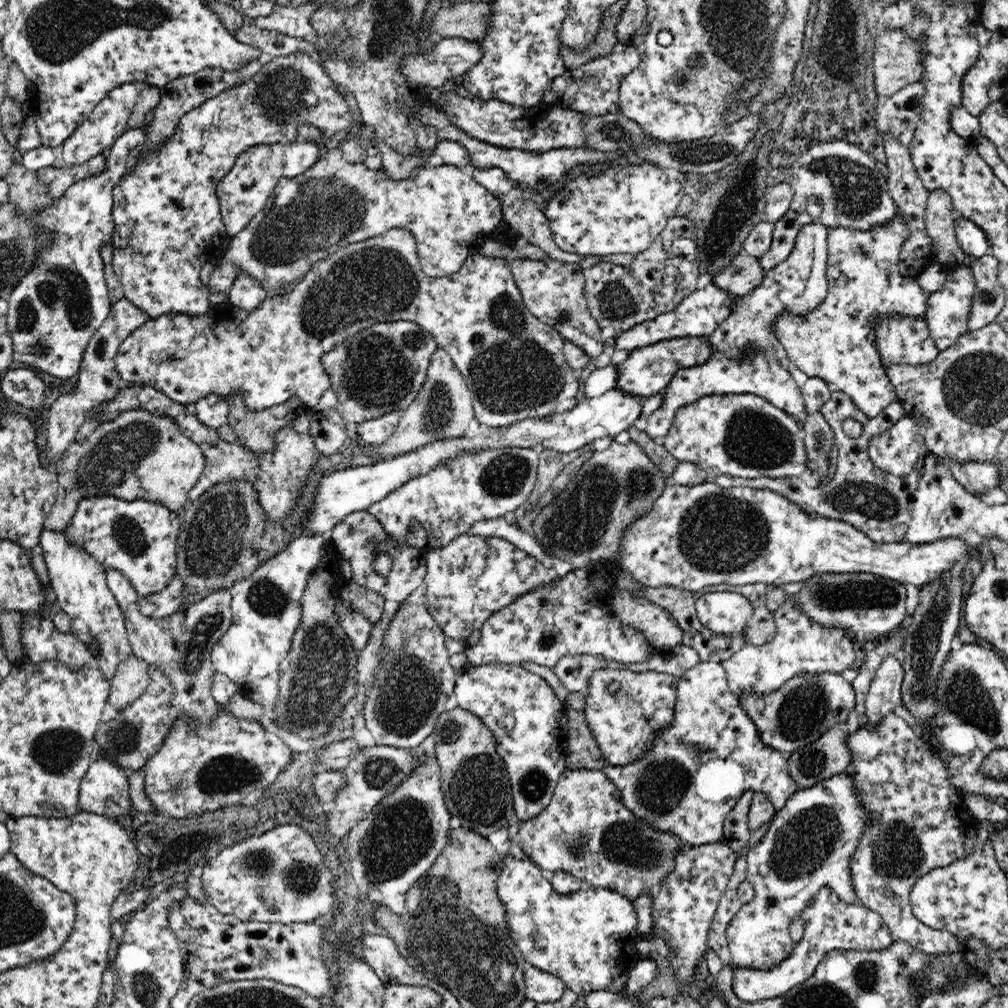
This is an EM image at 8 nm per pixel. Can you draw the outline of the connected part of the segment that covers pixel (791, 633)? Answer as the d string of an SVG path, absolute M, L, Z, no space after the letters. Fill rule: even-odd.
M788 601L783 602L774 617L777 633L772 642L756 646L750 641L745 641L739 652L721 662L727 674L729 689L734 694L740 694L742 690L768 694L772 690L778 690L786 680L794 678L800 672L842 673L854 664L856 656L852 646L853 640L846 635L846 631L822 627Z

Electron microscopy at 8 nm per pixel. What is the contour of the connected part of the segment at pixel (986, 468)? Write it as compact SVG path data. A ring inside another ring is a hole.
M952 463L951 473L966 492L980 498L985 490L999 486L999 467L994 463Z

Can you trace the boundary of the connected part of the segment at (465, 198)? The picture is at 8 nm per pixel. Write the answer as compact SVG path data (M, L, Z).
M336 147L326 150L303 174L278 182L264 210L255 214L244 230L228 239L221 264L216 264L210 277L209 288L211 292L228 293L234 278L242 270L261 282L267 291L268 288L282 288L284 284L301 279L314 262L328 258L339 247L380 236L390 228L402 228L414 234L419 263L426 276L445 277L458 272L468 256L478 254L490 237L489 233L503 221L500 201L464 169L448 164L434 167L426 163L416 166L408 177L394 180L383 168L370 169L363 161L346 161L342 149Z

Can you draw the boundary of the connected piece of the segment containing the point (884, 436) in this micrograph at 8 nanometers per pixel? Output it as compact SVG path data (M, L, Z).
M904 416L888 430L880 433L874 436L868 444L868 459L874 463L874 467L896 477L905 477L916 468L918 461L926 457L925 443L918 423L914 422L912 418Z

